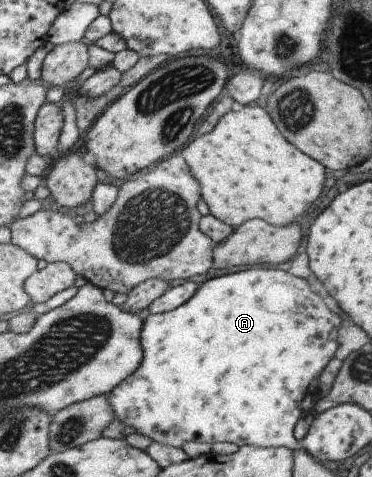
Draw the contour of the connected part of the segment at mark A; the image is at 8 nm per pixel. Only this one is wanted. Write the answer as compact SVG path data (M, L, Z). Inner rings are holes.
M255 267L243 273L233 273L227 277L218 277L205 283L197 295L183 304L179 309L174 309L162 314L149 314L145 317L145 325L142 331L142 346L145 355L142 365L137 372L125 379L108 396L111 407L114 409L114 417L124 423L125 426L134 427L135 435L141 434L149 437L151 443L162 443L174 448L180 448L189 441L198 441L216 444L217 442L233 442L243 446L255 446L260 448L286 448L297 452L301 449L301 441L295 439L293 431L299 423L299 419L312 415L317 403L323 399L323 393L319 391L320 378L323 371L329 366L329 361L335 357L339 349L339 325L341 317L333 313L333 309L325 303L321 295L317 295L309 281L299 279L292 273L281 269L265 269Z

